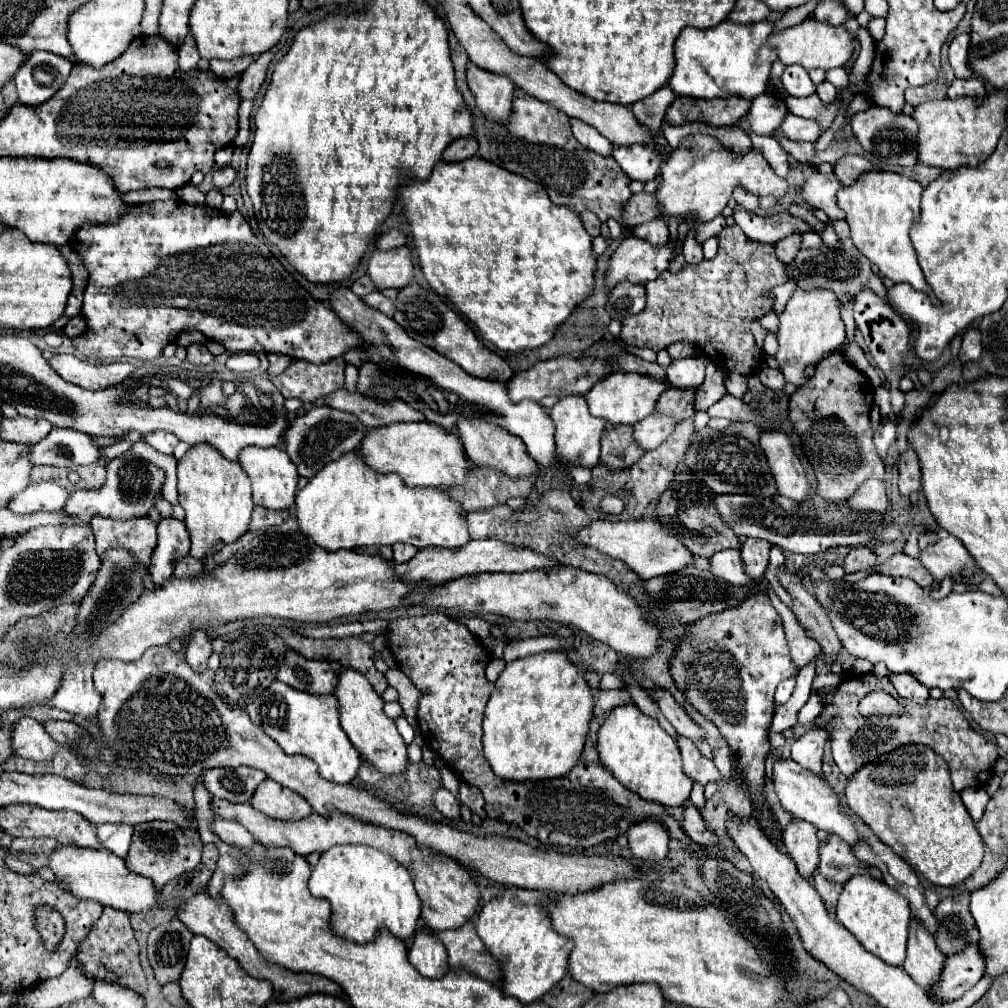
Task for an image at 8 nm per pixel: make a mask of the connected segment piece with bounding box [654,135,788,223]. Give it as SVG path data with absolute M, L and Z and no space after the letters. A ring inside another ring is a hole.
M692 135L684 141L686 143L680 149L674 149L662 165L664 181L654 193L658 201L656 207L666 223L670 217L676 217L682 223L688 221L690 215L694 215L694 221L698 223L712 221L722 213L736 185L744 185L744 189L758 197L774 195L778 201L788 193L788 181L778 177L758 151L752 149L746 157L732 157L728 149L720 149L720 143L708 135Z

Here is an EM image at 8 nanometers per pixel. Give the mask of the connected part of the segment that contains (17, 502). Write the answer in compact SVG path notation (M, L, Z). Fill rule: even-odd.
M48 481L48 483L30 483L22 493L12 497L10 511L16 515L32 515L38 511L60 511L70 493L68 489Z

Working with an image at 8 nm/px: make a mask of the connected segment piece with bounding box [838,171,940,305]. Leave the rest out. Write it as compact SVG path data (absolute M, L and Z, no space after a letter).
M878 171L868 173L856 185L844 187L838 193L838 205L846 213L846 221L850 225L850 237L856 249L870 259L878 271L894 283L910 283L916 291L922 291L930 297L934 305L940 305L940 299L930 291L922 269L916 261L914 247L910 243L910 229L920 217L920 197L922 185L914 179L908 179L898 173Z

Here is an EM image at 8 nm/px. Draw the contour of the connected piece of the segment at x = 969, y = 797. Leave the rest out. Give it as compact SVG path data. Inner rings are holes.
M964 789L960 793L960 797L962 797L962 801L964 801L964 805L966 805L968 813L970 813L970 817L974 821L978 821L982 817L982 813L984 813L986 803L988 803L988 793L984 789Z

